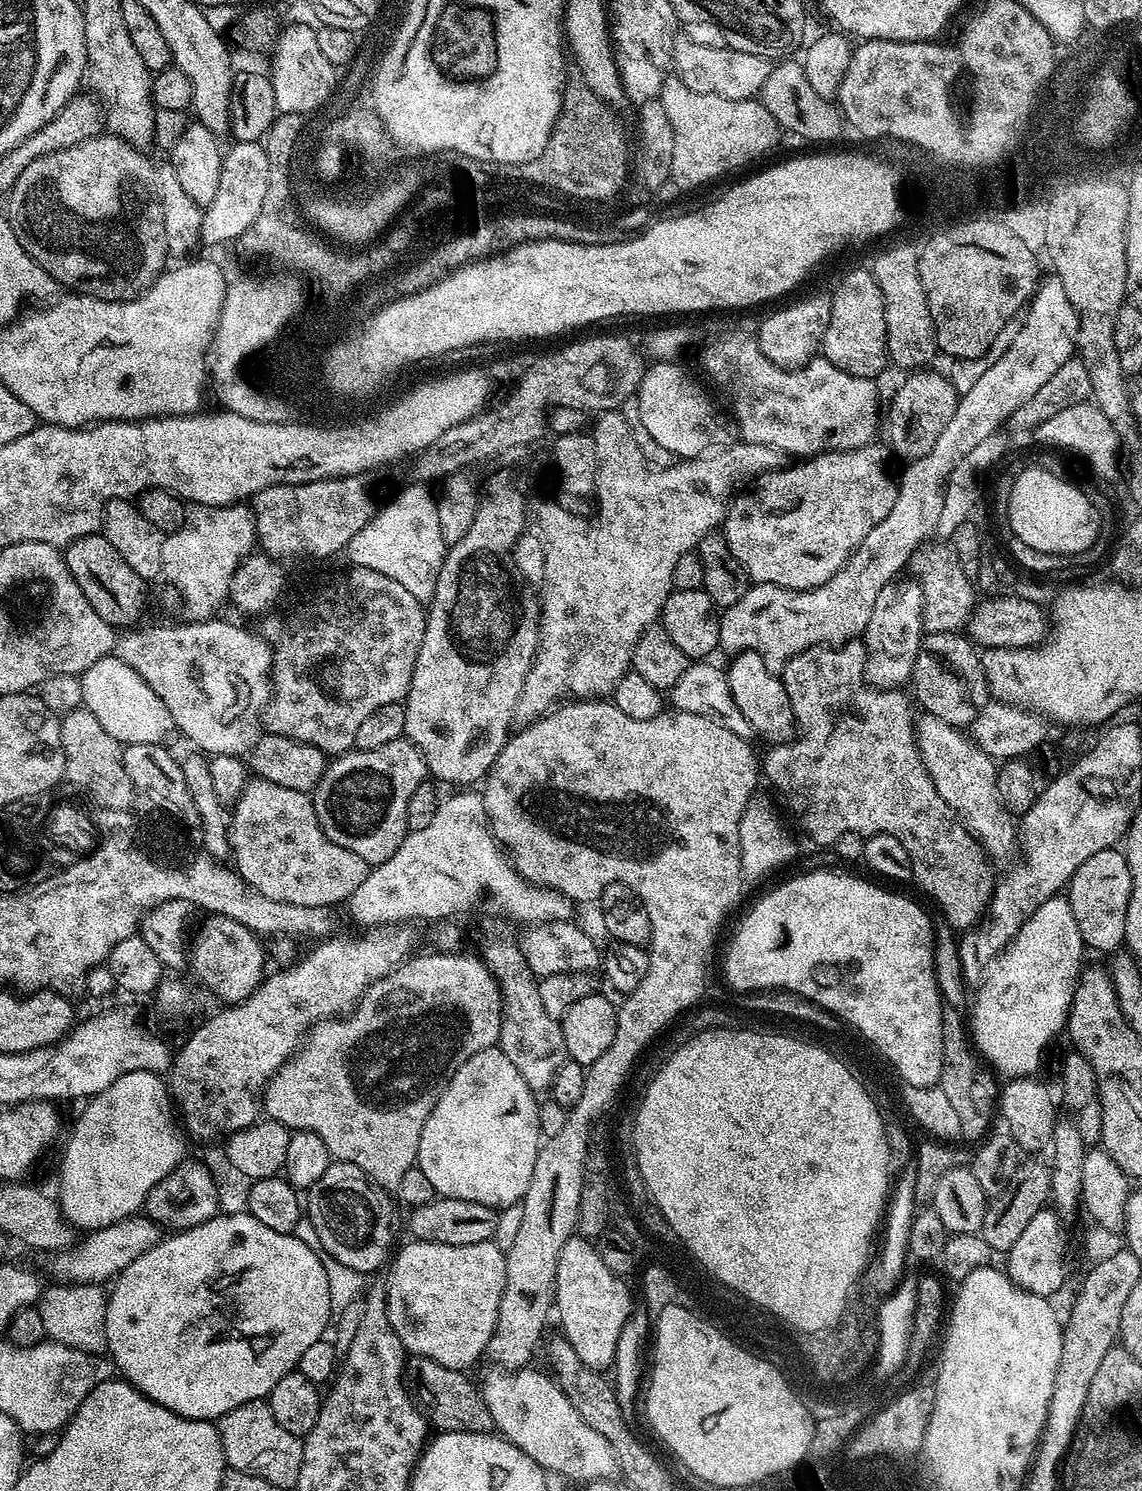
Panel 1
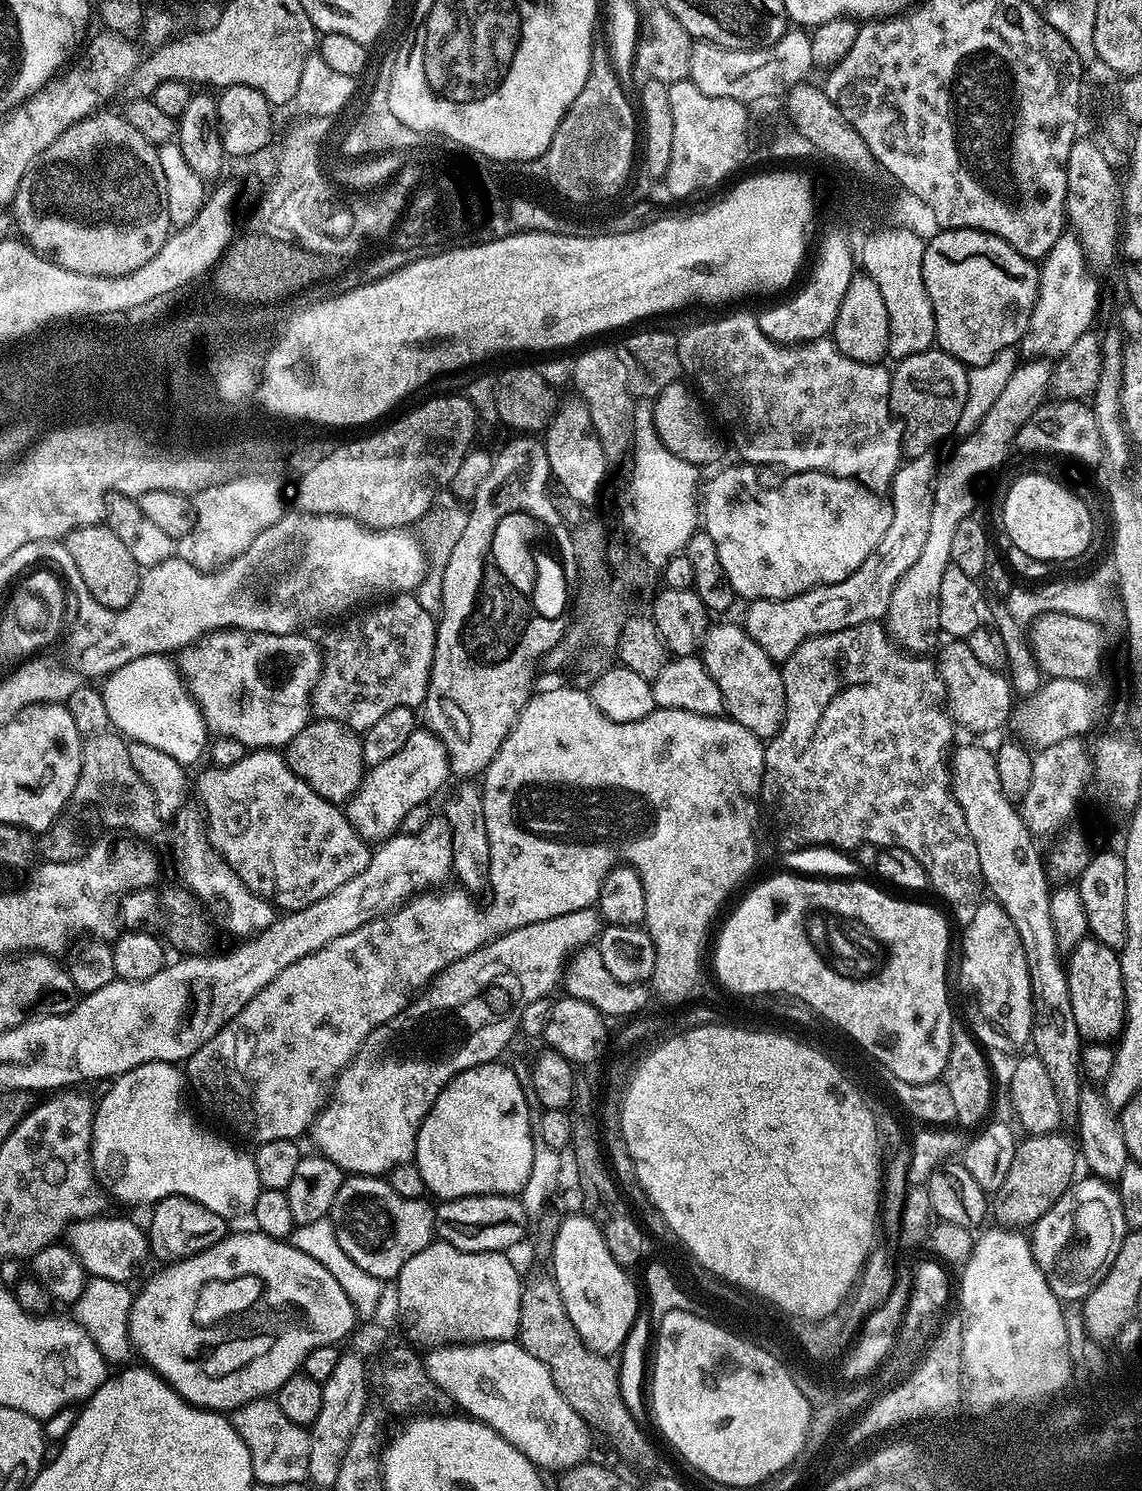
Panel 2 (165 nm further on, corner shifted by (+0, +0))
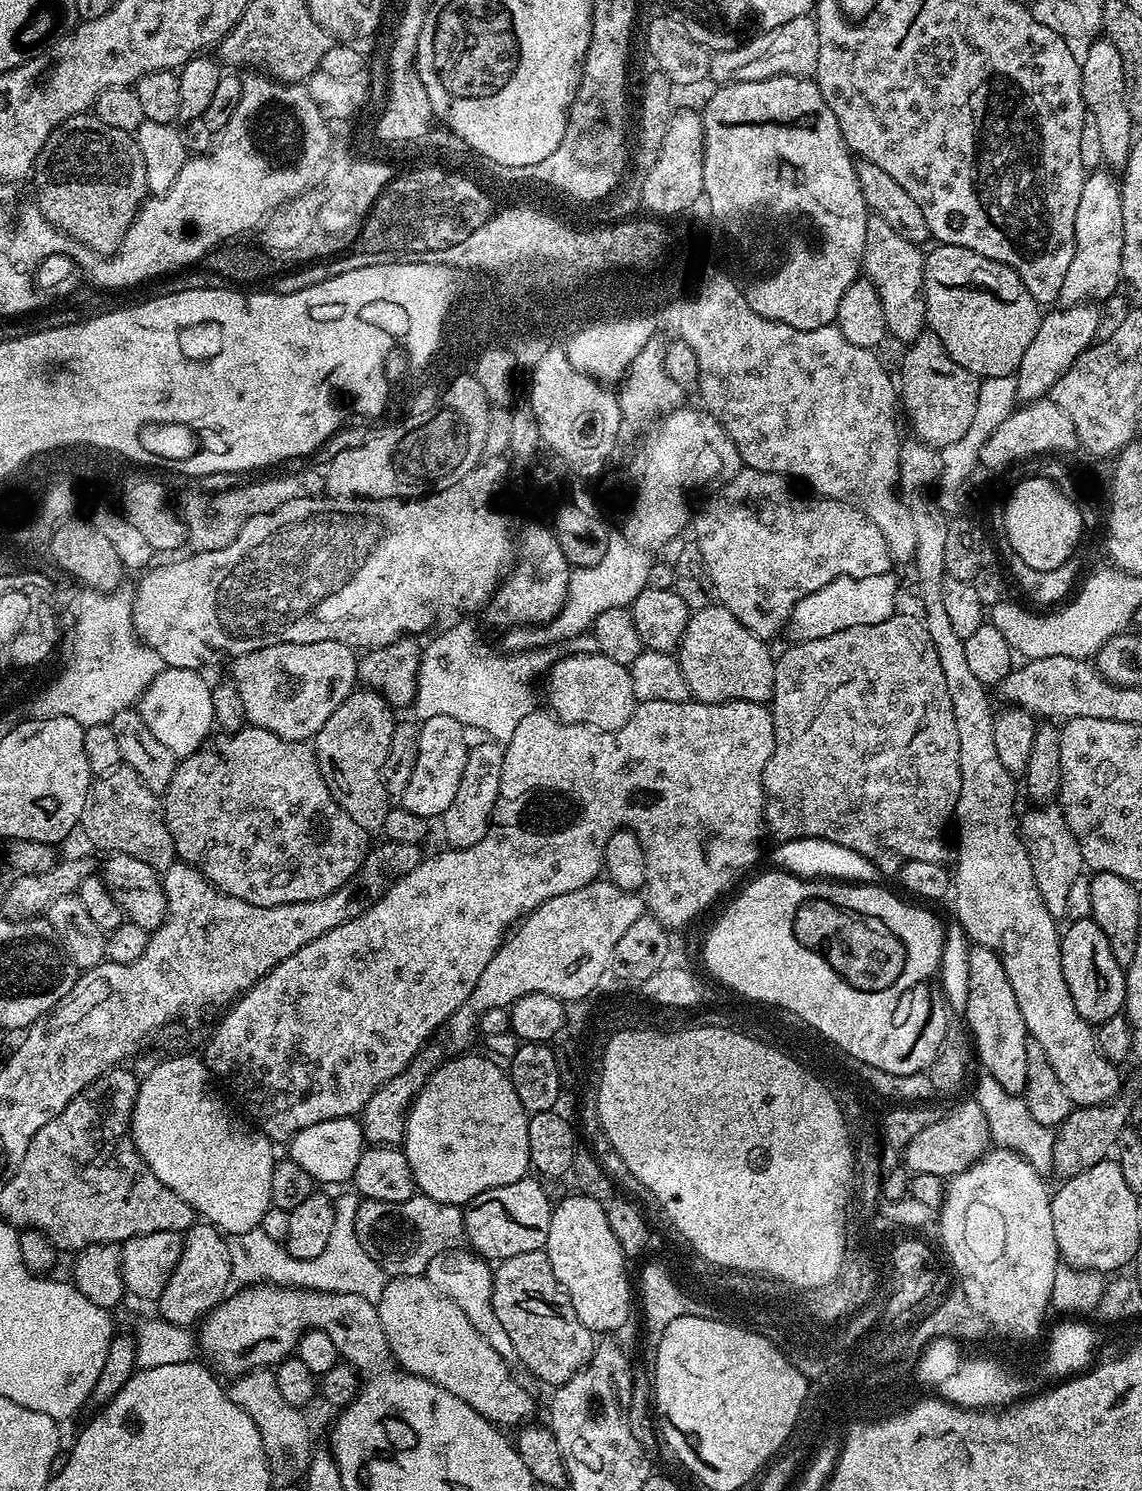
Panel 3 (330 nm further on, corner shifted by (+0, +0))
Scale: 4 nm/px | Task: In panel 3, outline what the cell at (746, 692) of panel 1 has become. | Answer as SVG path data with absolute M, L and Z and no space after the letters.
M719 602L691 613L678 645L678 659L689 693L701 704L741 700L767 705L774 694L776 669L774 652L768 647Z

